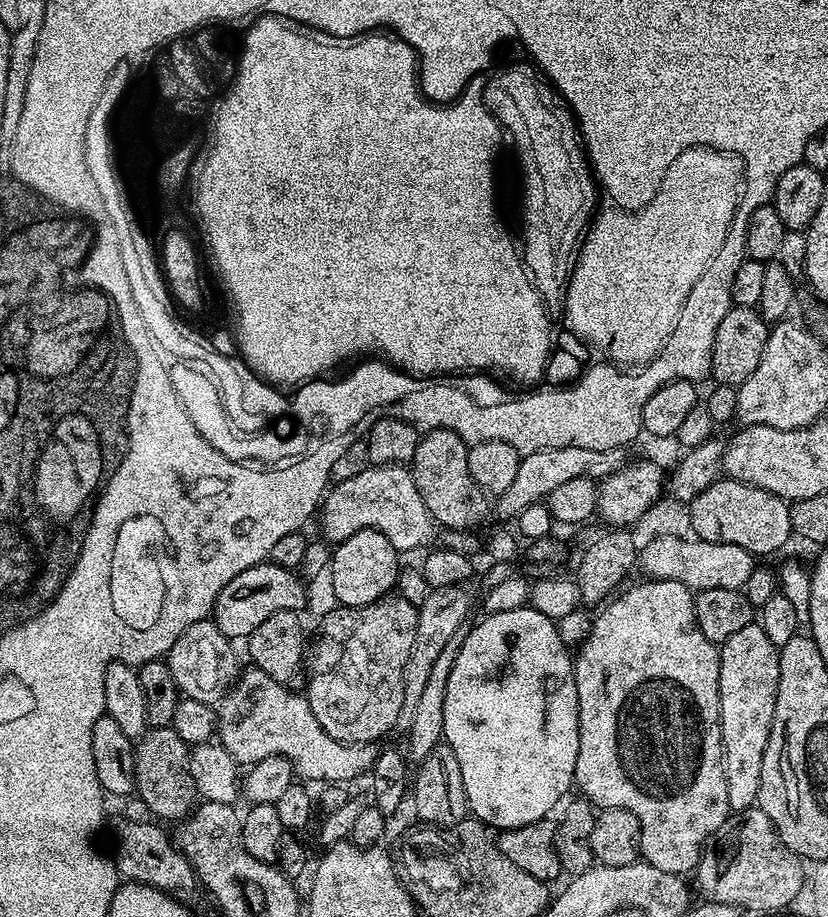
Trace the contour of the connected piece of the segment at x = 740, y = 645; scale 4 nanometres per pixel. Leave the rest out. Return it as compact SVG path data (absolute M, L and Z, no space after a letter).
M754 622L750 626L745 626L743 630L737 630L735 634L726 638L726 642L719 645L720 650L720 737L724 747L724 773L726 774L726 798L728 806L732 812L741 812L753 807L758 798L758 786L762 786L762 754L766 754L766 742L770 738L770 730L774 722L774 706L778 698L778 662L780 661L780 649L766 638L766 630L762 630L759 622Z

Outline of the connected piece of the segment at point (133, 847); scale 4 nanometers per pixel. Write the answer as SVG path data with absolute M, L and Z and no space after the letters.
M121 819L116 828L116 871L125 881L133 884L148 884L169 894L188 892L197 887L195 870L176 847L173 837L163 832L161 825L148 820Z

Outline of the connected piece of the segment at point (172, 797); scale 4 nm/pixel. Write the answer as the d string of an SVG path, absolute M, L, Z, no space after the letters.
M169 726L167 728L149 727L144 735L135 741L134 747L136 749L135 795L142 802L146 802L149 813L157 821L179 822L183 820L189 812L193 811L198 800L195 784L188 769L189 745L184 744L182 738L178 738L175 730Z

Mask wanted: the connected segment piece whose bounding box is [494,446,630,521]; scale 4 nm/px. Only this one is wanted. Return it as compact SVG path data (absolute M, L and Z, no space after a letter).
M558 446L557 448L538 450L521 459L518 466L518 478L514 478L510 490L495 497L495 515L497 512L502 519L511 521L519 516L522 510L526 510L526 506L541 503L548 497L550 490L555 490L557 486L563 486L565 482L570 482L574 478L588 476L591 480L599 482L629 463L630 455L628 456L628 454L630 454L628 448L586 450L586 446Z

